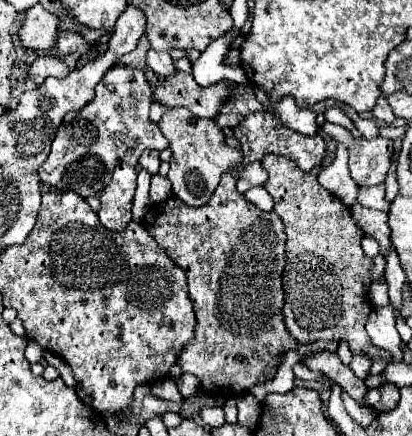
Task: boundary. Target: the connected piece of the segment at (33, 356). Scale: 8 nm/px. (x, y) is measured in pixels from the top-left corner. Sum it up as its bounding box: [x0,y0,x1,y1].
[25,341,43,363]

